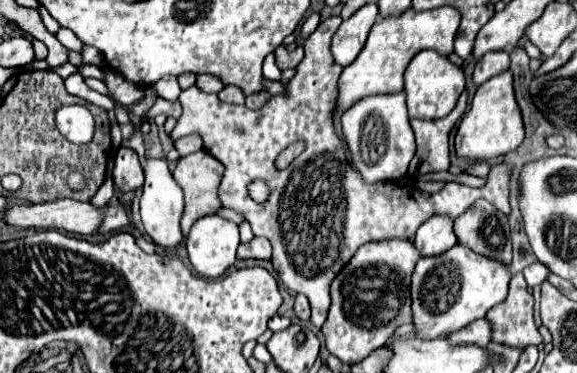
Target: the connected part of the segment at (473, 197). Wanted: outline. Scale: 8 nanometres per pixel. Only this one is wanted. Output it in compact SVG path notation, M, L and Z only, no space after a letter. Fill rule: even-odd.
M330 17L324 23L320 23L318 29L304 41L306 55L304 55L302 63L296 67L294 79L286 85L288 97L274 95L268 101L268 105L264 105L258 111L252 111L246 105L222 103L214 93L208 95L208 93L200 91L196 85L192 85L190 89L180 93L178 101L182 103L182 117L178 119L178 123L172 131L174 141L184 135L190 135L194 131L200 133L204 139L204 149L226 167L222 183L220 183L220 191L218 191L222 207L230 207L234 211L244 213L254 235L266 237L270 241L274 271L278 273L280 281L290 291L304 293L308 297L310 307L312 307L312 325L318 329L324 325L324 319L328 315L330 283L332 283L334 275L340 273L340 269L352 259L352 255L364 243L378 241L378 239L392 239L392 237L414 239L416 229L428 217L450 215L452 219L456 219L478 199L486 199L498 211L502 211L504 215L510 215L510 173L512 173L510 165L494 165L488 173L488 183L482 189L454 183L454 185L446 185L442 191L432 193L428 197L422 195L416 187L398 185L392 181L380 181L380 183L372 183L372 185L364 183L362 175L346 159L346 145L336 135L334 121L332 121L332 109L336 103L336 87L338 87L338 79L340 79L340 73L344 67L332 59L330 41L332 41L332 35L338 31L340 23L342 23L340 17ZM300 139L308 143L306 151L300 157L296 157L288 169L278 171L274 167L274 159L278 157L278 153L284 147L288 147L288 143L294 143ZM254 179L264 179L272 189L270 199L264 205L258 205L248 199L250 197L248 183Z

